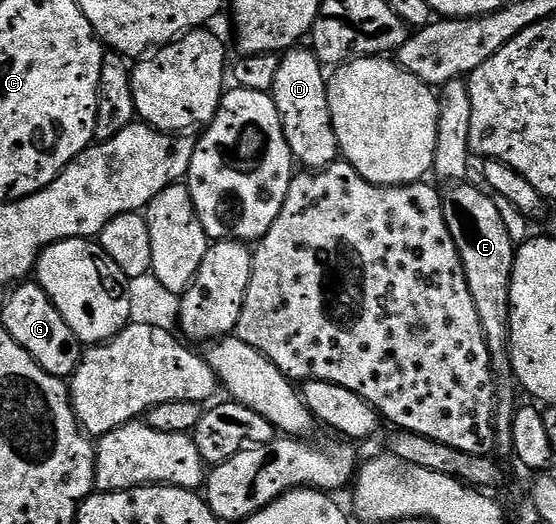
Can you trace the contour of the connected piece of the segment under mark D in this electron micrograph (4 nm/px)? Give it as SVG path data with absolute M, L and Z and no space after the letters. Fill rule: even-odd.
M292 49L279 60L277 77L270 89L270 96L277 105L281 117L281 129L291 150L291 158L296 164L304 163L304 168L312 172L323 170L340 158L339 142L333 129L327 100L327 81L324 64L319 62L310 49Z

